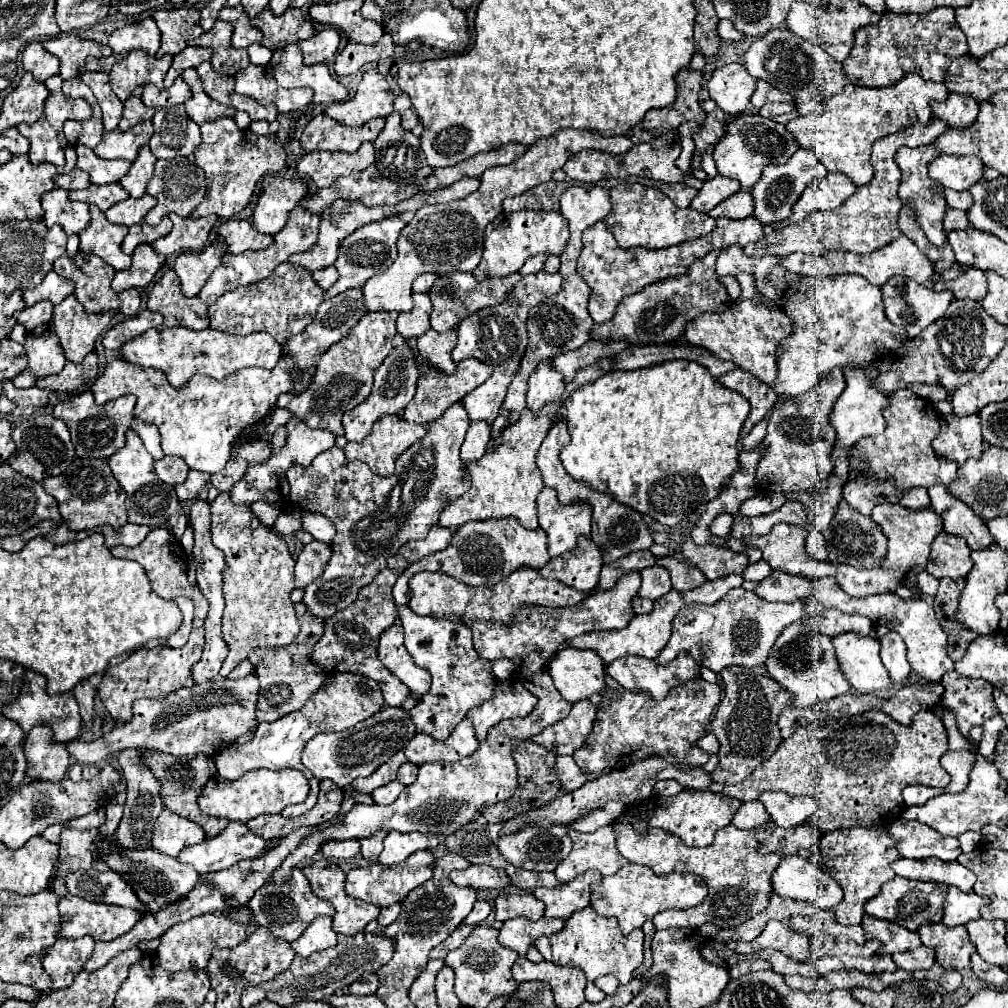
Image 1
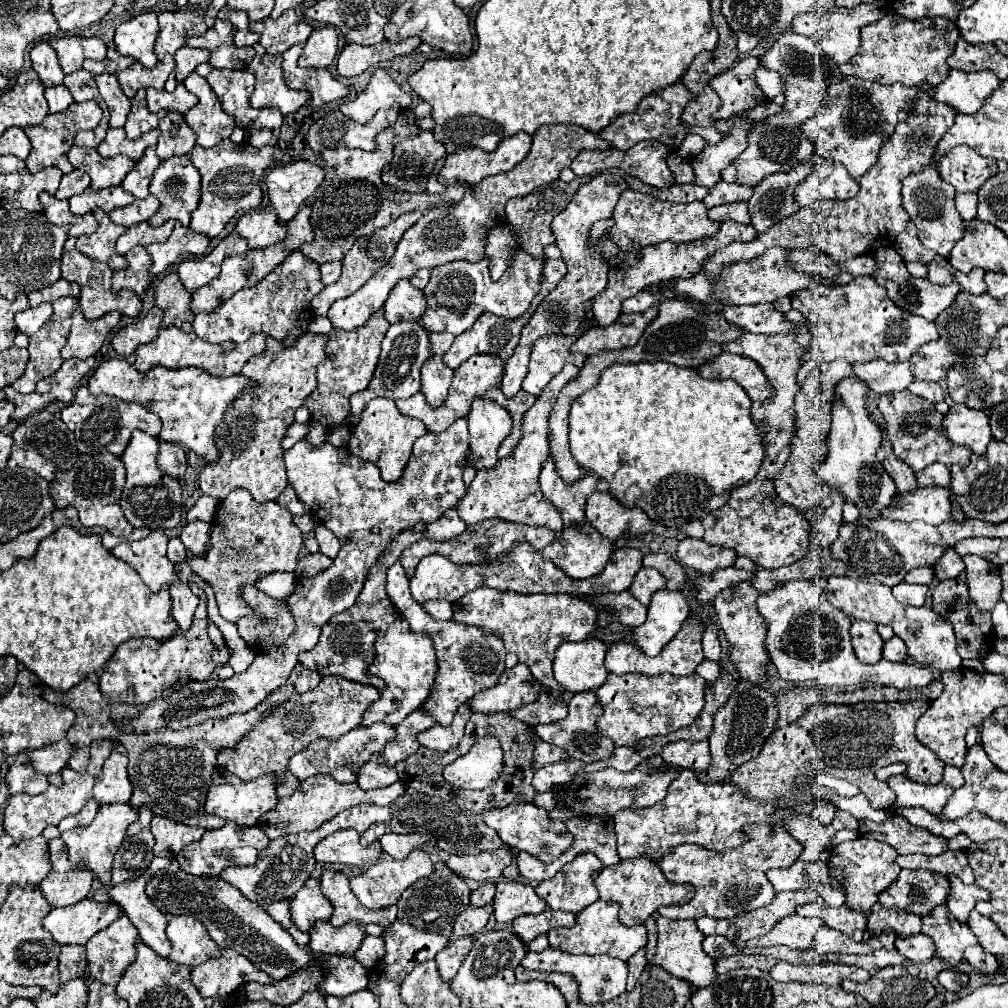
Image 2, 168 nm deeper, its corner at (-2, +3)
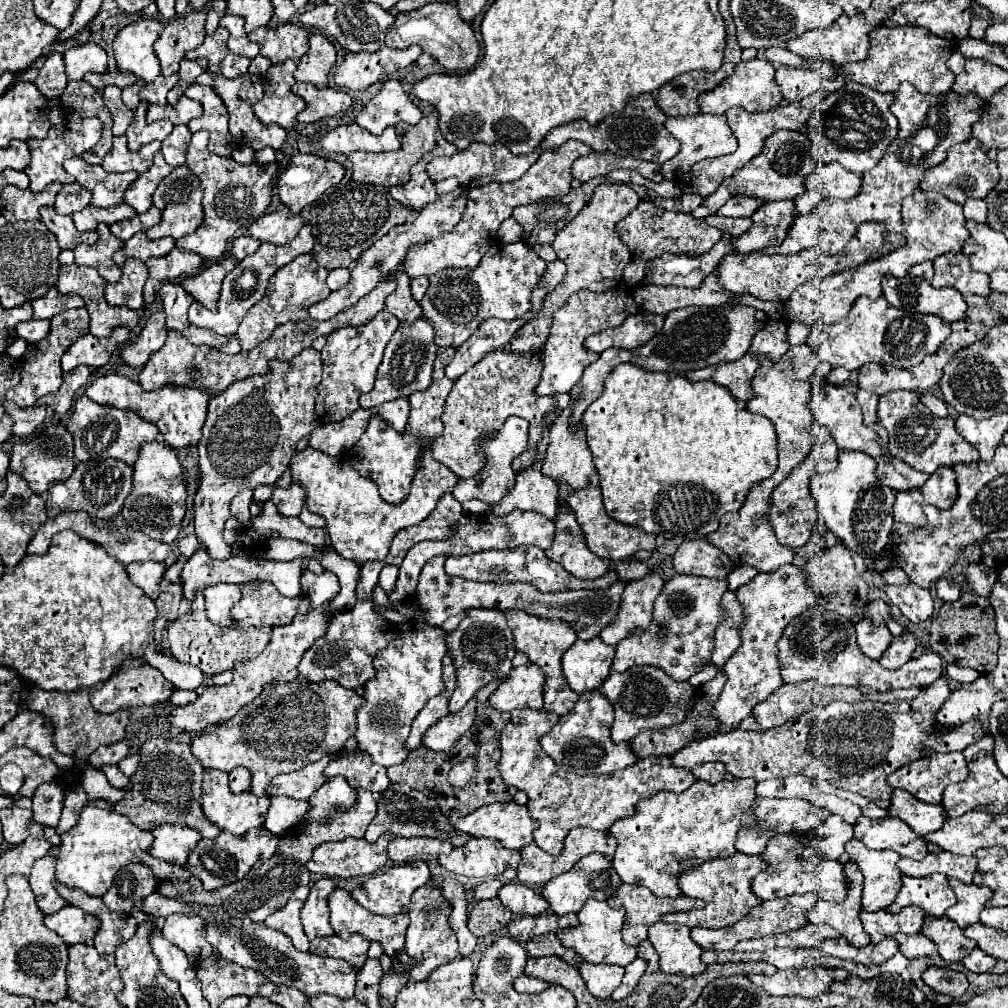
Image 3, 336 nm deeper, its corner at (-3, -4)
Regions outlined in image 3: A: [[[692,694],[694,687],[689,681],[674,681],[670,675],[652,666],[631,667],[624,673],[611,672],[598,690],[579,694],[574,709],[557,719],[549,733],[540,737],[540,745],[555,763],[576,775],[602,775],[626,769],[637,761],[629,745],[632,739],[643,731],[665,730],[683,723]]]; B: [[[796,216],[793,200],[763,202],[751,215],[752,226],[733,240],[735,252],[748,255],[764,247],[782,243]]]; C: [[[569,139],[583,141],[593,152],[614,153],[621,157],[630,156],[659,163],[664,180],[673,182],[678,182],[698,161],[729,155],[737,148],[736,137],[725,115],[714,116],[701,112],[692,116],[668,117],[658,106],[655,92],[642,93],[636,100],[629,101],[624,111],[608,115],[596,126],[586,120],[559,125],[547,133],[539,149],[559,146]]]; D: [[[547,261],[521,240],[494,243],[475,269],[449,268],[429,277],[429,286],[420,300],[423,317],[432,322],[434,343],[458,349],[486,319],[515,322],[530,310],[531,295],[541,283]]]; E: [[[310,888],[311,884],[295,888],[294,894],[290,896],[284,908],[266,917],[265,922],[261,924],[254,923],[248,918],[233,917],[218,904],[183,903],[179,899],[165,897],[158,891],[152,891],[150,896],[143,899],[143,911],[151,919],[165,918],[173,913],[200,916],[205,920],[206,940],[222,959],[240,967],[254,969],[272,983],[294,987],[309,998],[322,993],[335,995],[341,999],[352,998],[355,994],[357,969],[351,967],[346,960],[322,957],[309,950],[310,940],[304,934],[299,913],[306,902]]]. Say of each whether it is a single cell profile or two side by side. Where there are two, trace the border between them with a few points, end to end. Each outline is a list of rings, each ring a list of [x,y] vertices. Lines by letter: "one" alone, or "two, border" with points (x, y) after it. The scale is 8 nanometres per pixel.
A: two, border (596, 690), (606, 697), (613, 708), (610, 739), (615, 744), (628, 744)
B: one
C: two, border (668, 117), (664, 127), (680, 145), (676, 154), (660, 165)
D: one
E: two, border (265, 922), (268, 927), (281, 930), (298, 949), (308, 950)

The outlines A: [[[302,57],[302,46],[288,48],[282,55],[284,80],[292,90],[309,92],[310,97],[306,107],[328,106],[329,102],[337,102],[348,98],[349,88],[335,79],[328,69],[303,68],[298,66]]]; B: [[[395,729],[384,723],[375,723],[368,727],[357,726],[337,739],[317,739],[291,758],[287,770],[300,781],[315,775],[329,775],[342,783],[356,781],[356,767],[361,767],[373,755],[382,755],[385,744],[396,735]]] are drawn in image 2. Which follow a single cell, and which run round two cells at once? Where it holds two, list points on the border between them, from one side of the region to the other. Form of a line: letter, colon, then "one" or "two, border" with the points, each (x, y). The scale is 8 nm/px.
A: one
B: one

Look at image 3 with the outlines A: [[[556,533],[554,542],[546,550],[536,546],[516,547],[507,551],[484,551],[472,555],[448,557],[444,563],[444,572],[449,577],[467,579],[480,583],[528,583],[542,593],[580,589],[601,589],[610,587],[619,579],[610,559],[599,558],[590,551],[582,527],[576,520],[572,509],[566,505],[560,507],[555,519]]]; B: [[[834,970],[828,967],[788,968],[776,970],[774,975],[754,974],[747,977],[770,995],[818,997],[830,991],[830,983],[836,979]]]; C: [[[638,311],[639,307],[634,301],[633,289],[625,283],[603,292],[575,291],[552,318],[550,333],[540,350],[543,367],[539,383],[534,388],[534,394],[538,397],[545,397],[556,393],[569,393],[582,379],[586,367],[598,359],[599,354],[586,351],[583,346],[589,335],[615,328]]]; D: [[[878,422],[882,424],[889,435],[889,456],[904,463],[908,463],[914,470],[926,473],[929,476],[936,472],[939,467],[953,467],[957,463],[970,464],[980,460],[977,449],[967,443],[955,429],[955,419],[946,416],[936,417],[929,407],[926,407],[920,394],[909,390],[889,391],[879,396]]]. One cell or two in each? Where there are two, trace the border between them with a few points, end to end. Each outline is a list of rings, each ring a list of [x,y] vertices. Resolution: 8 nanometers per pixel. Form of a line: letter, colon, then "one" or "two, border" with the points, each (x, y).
A: two, border (544, 550), (549, 558), (579, 578), (596, 578), (611, 566)
B: one
C: one
D: one

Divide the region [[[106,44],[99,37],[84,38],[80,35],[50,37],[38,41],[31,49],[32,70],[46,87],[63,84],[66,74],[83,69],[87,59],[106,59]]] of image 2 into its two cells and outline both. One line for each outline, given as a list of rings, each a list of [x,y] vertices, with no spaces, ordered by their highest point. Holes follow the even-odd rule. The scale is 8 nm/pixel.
[[[80,35],[50,37],[48,44],[55,50],[63,73],[69,74],[83,69],[87,59],[103,61],[106,59],[106,44],[99,37],[84,38]]]
[[[47,40],[38,41],[31,49],[30,60],[32,70],[38,74],[38,80],[46,87],[63,84],[66,76],[59,66],[58,58],[53,47]]]

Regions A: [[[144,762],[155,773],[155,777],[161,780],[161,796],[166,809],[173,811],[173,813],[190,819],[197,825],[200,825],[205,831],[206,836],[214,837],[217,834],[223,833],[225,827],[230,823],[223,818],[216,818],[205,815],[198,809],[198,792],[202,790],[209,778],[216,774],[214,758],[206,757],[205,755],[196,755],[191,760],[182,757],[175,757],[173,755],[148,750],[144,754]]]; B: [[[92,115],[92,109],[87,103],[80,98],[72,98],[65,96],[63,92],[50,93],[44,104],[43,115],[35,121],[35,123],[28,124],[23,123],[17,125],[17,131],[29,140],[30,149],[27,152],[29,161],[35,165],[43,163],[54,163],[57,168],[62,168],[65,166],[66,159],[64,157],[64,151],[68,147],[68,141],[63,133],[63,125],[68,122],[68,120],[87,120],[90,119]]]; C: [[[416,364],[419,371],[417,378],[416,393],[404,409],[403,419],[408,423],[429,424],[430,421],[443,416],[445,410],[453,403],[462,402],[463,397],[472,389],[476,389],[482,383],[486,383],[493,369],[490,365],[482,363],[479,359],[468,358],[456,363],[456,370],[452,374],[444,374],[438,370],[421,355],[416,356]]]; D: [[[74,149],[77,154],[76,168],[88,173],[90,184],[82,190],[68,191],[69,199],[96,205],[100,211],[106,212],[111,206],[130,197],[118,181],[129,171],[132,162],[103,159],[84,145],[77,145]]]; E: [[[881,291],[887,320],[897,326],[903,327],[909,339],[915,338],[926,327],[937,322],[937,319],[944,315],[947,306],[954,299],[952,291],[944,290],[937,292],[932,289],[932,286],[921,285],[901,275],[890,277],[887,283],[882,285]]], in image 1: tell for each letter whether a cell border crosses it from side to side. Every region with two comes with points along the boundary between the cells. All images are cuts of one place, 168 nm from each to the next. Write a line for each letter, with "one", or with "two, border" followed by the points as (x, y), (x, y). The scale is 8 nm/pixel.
A: one
B: one
C: one
D: two, border (117, 182), (106, 182), (102, 185), (90, 183)
E: one

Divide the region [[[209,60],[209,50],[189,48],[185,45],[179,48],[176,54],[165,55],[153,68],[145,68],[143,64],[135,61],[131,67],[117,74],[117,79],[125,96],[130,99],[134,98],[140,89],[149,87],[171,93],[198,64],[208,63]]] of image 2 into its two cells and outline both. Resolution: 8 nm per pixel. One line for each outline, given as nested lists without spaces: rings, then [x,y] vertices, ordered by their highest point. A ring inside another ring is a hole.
[[[185,45],[174,54],[174,60],[176,62],[175,70],[168,76],[164,86],[164,90],[170,93],[175,90],[177,84],[185,81],[185,78],[195,70],[198,64],[208,63],[210,53],[206,49],[194,49]]]
[[[167,54],[153,68],[145,68],[140,62],[126,68],[117,74],[119,84],[127,98],[134,98],[140,89],[155,88],[164,89],[168,76],[175,70],[176,62],[174,55]]]

